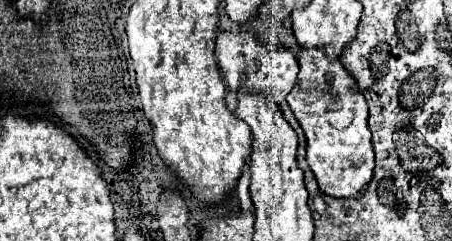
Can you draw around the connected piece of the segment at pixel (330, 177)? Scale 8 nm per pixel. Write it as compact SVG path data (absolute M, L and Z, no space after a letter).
M297 45L297 61L297 85L287 95L287 103L305 131L307 163L315 173L319 189L333 197L359 195L371 181L375 165L365 97L361 95L361 89L357 89L353 75L341 67L341 59L333 55L333 47Z

